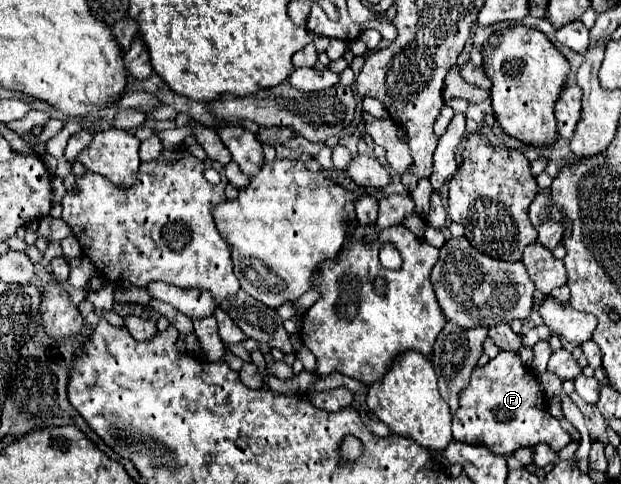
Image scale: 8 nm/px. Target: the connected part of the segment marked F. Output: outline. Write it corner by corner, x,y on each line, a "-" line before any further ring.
499,352
497,358
489,360
483,368
475,368
471,374
471,382
465,390
461,390
459,394
459,408
453,414
453,438
457,442
465,442
465,444
479,444
489,448
495,454
501,456
509,456
513,454
517,448
533,448
537,444
549,444
553,446
555,452
559,452
561,448
565,448
571,438
569,434
561,428
561,424
549,414
547,404
545,404
545,396
537,384
535,374
521,364
519,356
515,352

